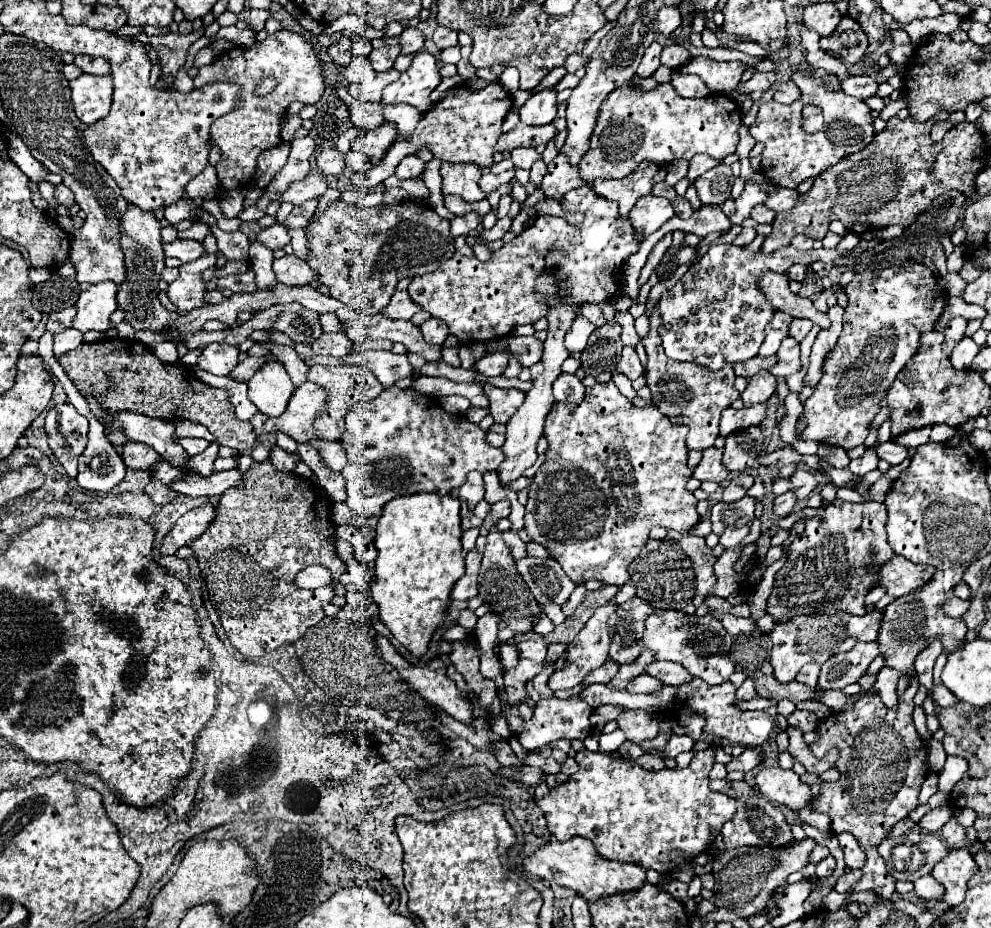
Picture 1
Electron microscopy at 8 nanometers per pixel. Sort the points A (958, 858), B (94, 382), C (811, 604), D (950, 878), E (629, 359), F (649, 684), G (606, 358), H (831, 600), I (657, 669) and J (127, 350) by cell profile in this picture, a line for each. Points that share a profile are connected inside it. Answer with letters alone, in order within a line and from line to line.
A D
B J
C H
E
F
G
I

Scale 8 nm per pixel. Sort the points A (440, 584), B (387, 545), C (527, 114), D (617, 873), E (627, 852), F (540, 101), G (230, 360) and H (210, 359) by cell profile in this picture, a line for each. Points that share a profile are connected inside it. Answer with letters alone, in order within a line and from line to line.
A B
C F
D
E
G H

